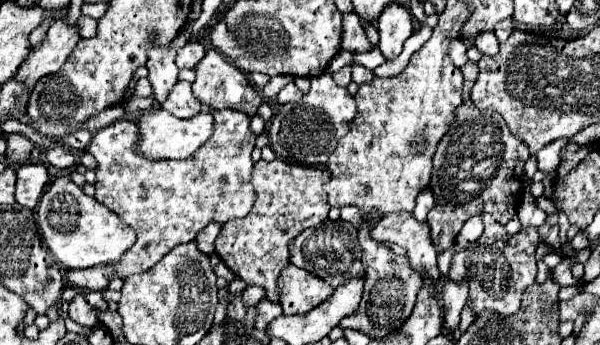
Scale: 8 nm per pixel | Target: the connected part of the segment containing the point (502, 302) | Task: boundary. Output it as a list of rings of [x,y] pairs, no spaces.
[[[479,213],[485,223],[485,231],[479,241],[469,243],[467,247],[455,251],[449,279],[465,281],[469,287],[469,307],[475,315],[483,311],[499,313],[499,317],[507,317],[519,311],[519,297],[523,297],[523,289],[535,283],[537,261],[535,249],[539,243],[537,229],[521,229],[517,235],[509,235],[503,225],[499,225],[489,213]]]

